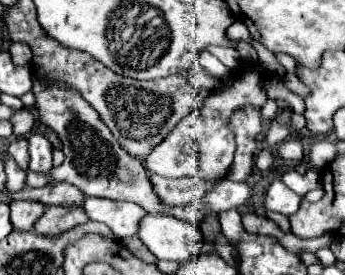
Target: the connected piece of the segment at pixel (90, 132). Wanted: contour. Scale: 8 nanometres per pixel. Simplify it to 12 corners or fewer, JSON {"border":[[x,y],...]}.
{"border":[[34,75],[40,121],[66,159],[49,174],[84,195],[168,209],[130,155],[78,93]]}

